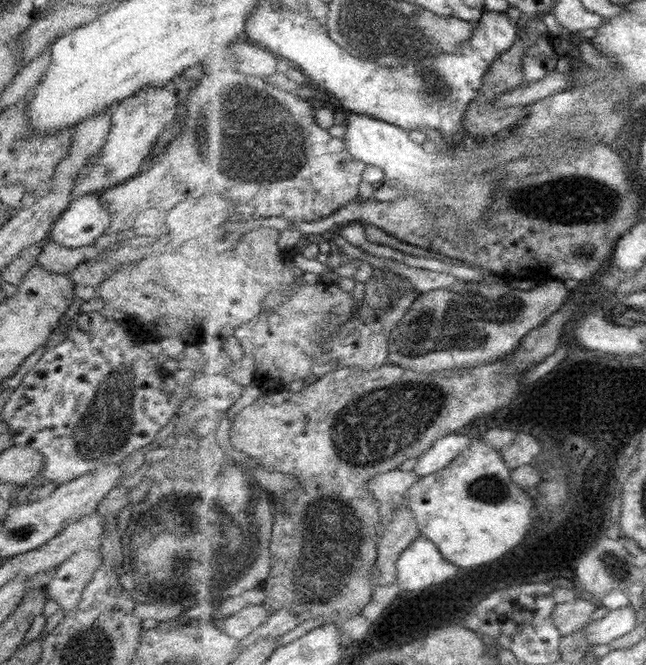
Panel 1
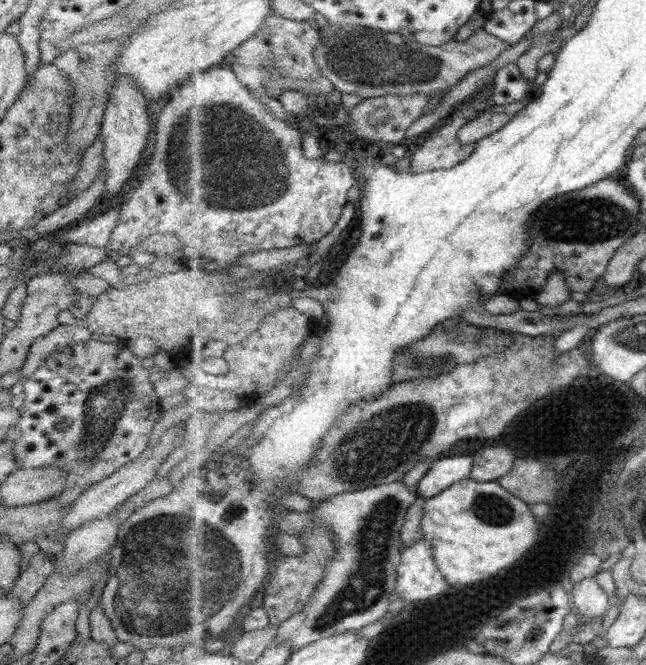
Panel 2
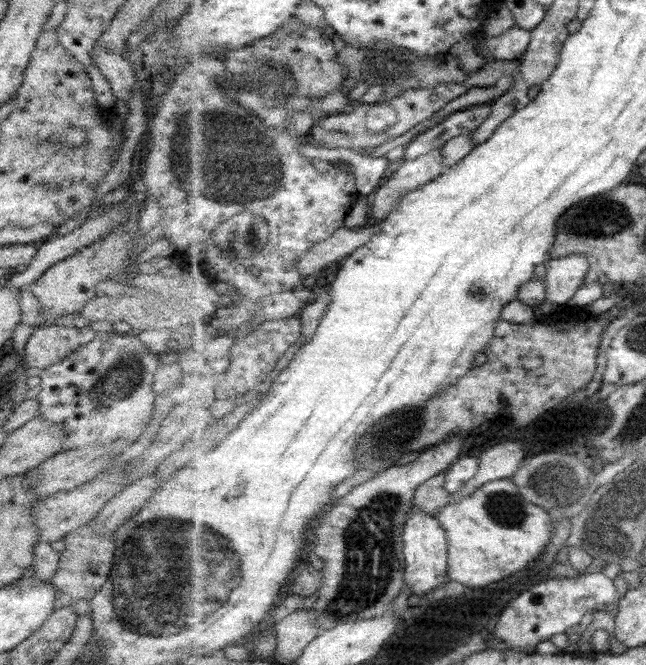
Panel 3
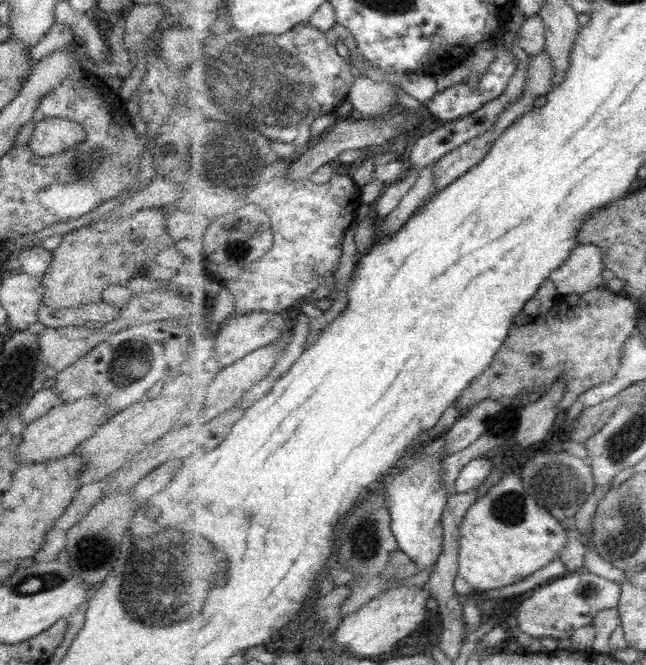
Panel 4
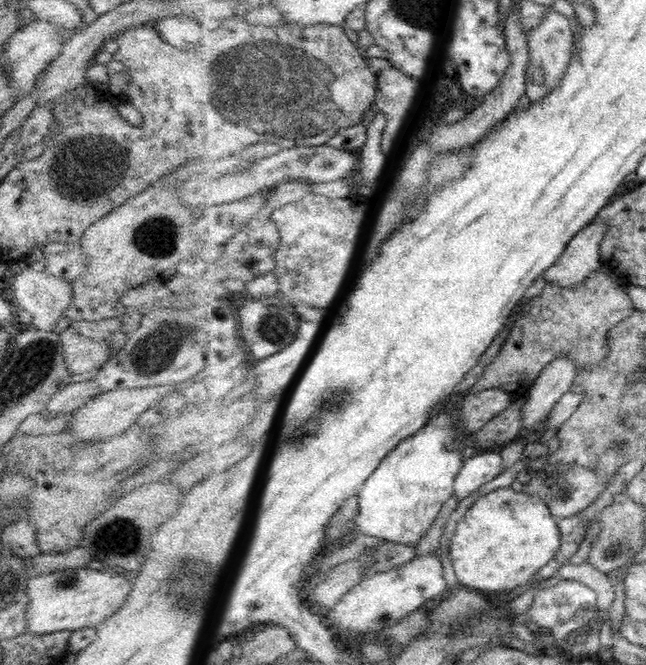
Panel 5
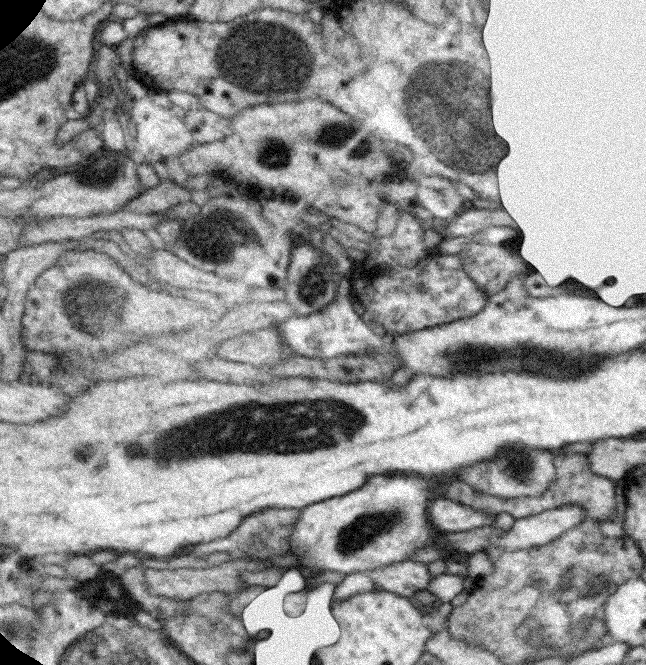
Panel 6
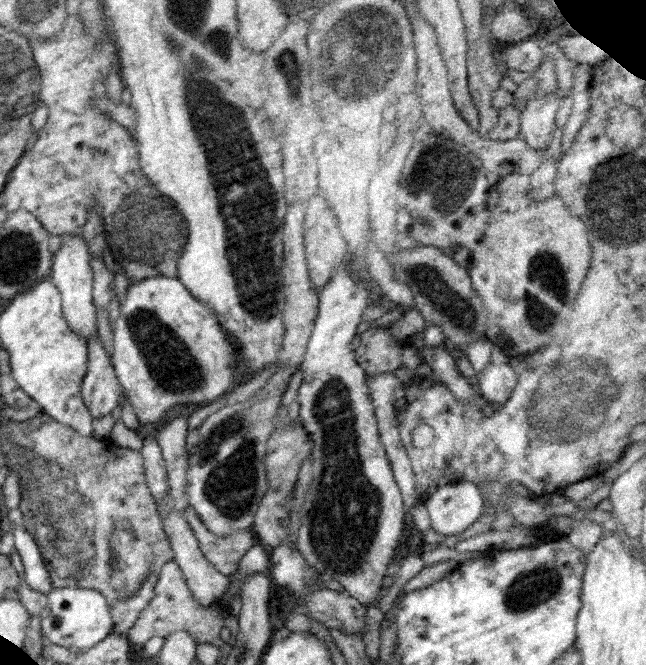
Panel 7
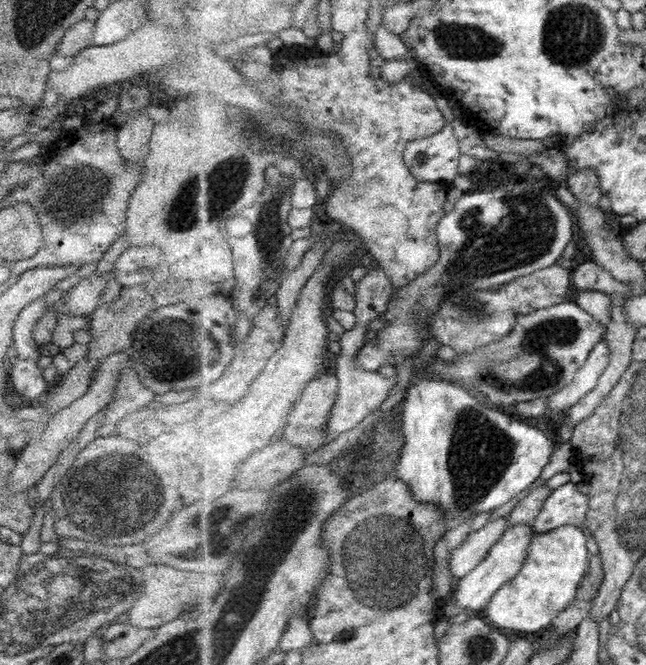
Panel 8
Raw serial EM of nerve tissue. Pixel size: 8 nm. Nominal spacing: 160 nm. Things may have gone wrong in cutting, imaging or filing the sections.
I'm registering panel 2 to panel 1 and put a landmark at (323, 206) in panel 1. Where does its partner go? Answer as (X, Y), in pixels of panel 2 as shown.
(306, 230)

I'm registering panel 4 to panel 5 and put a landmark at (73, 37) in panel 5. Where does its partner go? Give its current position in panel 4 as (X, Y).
(69, 35)

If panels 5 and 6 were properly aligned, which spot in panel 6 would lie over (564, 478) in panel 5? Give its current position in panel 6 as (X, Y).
(449, 618)

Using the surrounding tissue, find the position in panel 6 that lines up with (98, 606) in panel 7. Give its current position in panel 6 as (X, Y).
(636, 605)

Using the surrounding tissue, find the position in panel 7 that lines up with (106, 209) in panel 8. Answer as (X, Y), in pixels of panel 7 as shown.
(596, 214)

